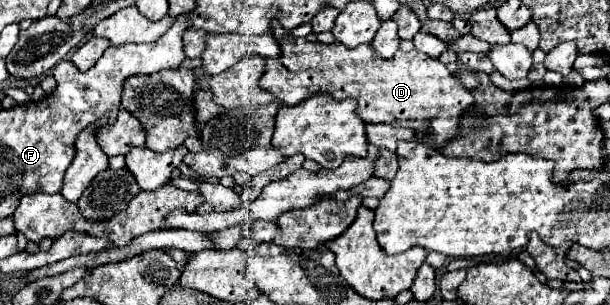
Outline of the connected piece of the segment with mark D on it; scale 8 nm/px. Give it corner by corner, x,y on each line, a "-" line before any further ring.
275,21
273,37
281,45
281,57
267,59
267,69
259,85
283,105
297,105
319,93
329,93
337,101
351,97
359,101
357,113
365,123
409,127
421,143
427,143
425,135
431,129
431,147
435,149
445,147
457,137
459,119
475,105
471,91
439,59
429,59
429,55
421,55
415,49
409,53
397,51
391,59
379,59
371,45
349,49
341,43
311,43
293,37

